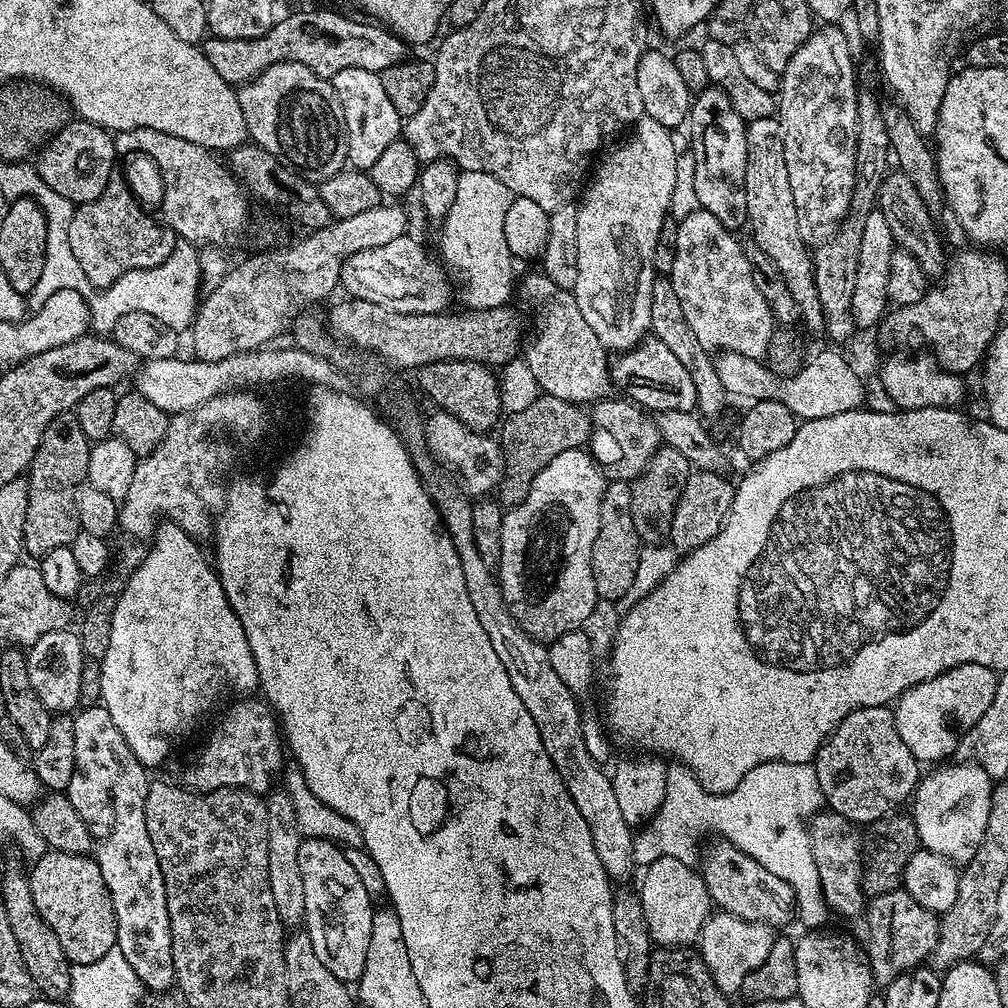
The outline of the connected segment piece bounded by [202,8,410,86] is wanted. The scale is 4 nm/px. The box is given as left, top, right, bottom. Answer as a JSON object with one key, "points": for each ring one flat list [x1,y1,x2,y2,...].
{"points":[[320,8,317,12,292,12,289,16,281,15,276,24,270,26,266,34,262,34,262,38,208,38,203,41,202,51,210,66,214,66,214,70,222,74,224,81,233,86,249,84,255,76,278,62,298,62,314,70,314,74,330,78,338,74,338,70,351,68,379,73,409,59,409,45,399,36,379,23,360,20,351,20,350,17,343,16,340,12,331,12,328,8]]}

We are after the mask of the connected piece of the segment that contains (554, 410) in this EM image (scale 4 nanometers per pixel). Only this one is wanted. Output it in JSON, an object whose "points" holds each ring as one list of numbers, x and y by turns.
{"points":[[540,394,524,410,511,413,499,425,499,432,502,475,498,485,498,500,505,509,510,509,518,506,526,494,530,494,534,478,538,478,538,474,542,474,542,470,546,470,546,466,558,458,558,454,563,454,565,450,584,448,591,441,592,417,579,404]]}

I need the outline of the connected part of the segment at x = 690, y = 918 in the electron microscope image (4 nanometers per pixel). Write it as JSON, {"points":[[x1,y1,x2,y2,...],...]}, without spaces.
{"points":[[669,856,658,858,658,862,647,865,643,872,638,891,642,910,646,914,648,936,653,945,662,948,695,945,700,939,702,926,714,908,701,873,693,865,678,862,678,858]]}

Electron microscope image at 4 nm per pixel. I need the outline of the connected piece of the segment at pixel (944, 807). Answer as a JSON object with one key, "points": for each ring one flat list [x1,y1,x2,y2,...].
{"points":[[944,762,933,768,936,769,929,776,928,773,921,775,920,782,910,800,910,805,912,804,910,815,916,823,923,847,929,848,934,854,942,854,942,858,951,860,957,866,964,866,974,857,986,832,994,781,986,774,986,770,982,770,971,762]]}

